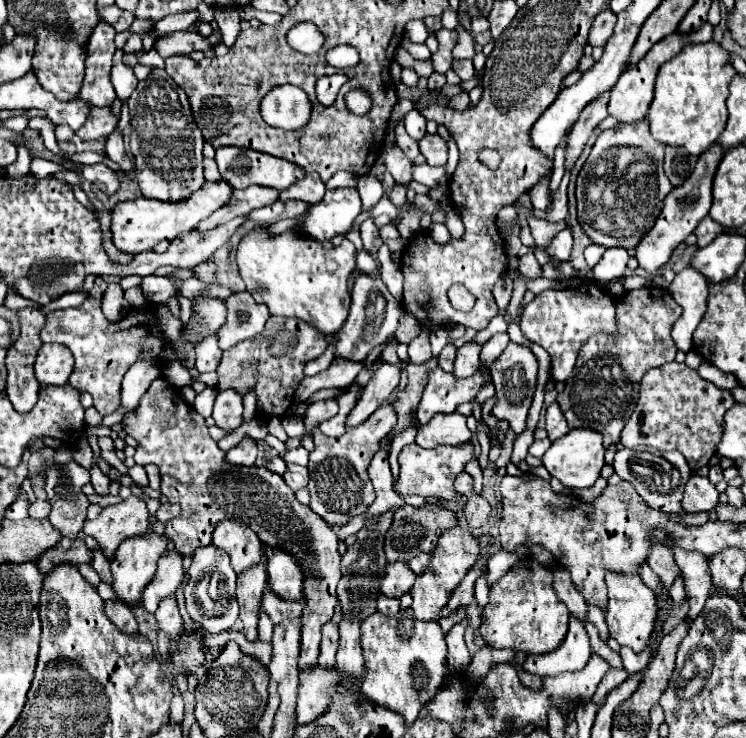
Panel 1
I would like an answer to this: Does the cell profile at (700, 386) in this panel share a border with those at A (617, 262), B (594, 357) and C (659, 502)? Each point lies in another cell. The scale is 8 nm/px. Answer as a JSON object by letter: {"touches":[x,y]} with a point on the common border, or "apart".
{"A":"apart","B":{"touches":[638,394]},"C":{"touches":[680,452]}}

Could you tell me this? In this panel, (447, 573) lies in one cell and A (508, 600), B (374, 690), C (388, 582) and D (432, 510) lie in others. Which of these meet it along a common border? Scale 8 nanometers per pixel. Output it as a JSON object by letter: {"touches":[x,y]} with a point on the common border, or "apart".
{"A":"apart","B":{"touches":[421,619]},"C":{"touches":[413,583]},"D":{"touches":[442,534]}}

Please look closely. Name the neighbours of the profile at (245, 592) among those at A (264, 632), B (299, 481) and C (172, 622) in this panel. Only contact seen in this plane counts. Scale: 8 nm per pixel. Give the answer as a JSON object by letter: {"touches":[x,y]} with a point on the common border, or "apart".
{"A":{"touches":[257,624]},"B":"apart","C":"apart"}

